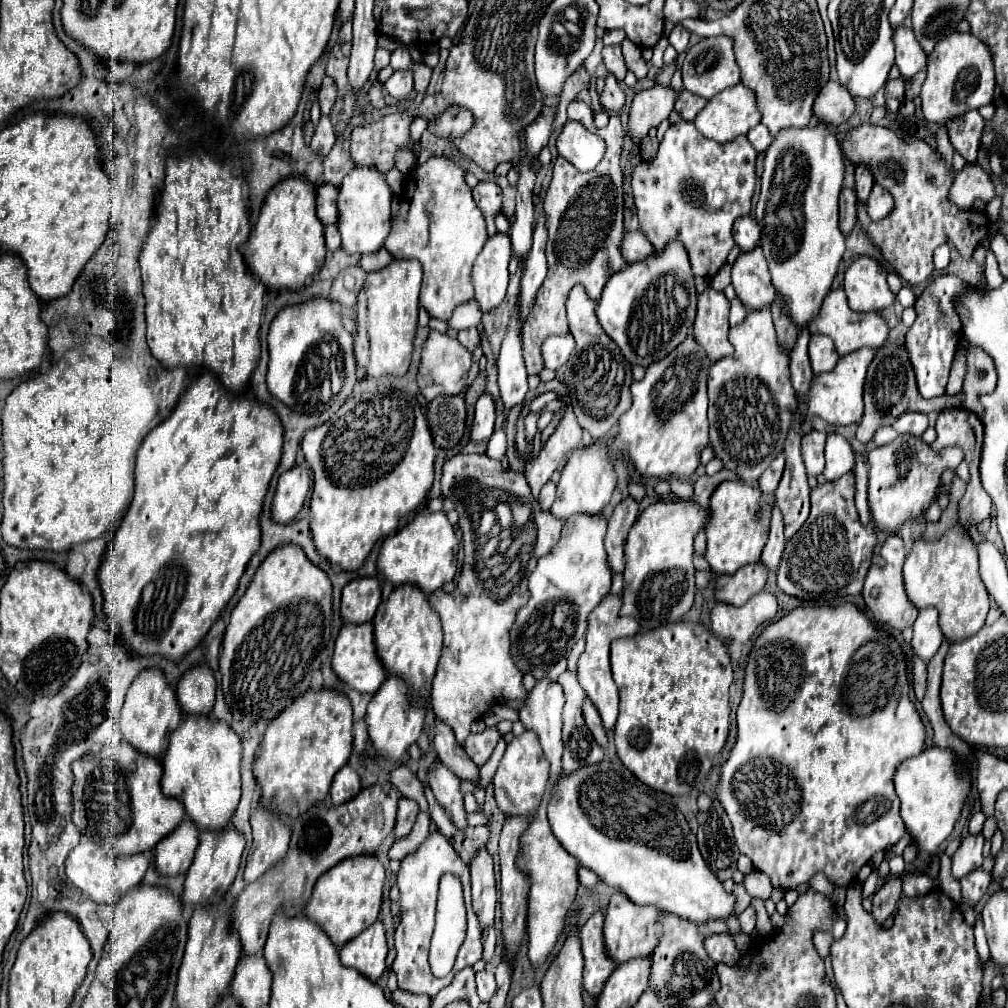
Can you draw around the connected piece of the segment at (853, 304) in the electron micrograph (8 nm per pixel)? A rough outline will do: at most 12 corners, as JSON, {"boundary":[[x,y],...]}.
{"boundary":[[871,257],[845,271],[843,289],[857,313],[895,303],[887,271]]}

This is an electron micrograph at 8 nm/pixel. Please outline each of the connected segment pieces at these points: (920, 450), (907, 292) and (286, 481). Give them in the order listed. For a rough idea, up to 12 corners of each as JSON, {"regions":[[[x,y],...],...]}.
{"regions":[[[913,435],[867,453],[869,509],[897,533],[937,499],[961,447]],[[903,287],[897,299],[903,307],[913,307],[917,295],[911,287]],[[293,467],[279,475],[271,517],[295,519],[309,491],[309,471]]]}

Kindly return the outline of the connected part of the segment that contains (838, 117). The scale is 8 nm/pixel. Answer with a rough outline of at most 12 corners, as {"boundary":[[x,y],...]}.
{"boundary":[[837,81],[813,103],[813,115],[833,129],[849,121],[855,99]]}

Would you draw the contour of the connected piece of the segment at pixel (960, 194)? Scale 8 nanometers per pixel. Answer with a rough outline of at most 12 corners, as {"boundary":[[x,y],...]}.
{"boundary":[[977,163],[955,175],[949,201],[963,209],[989,203],[993,181]]}

